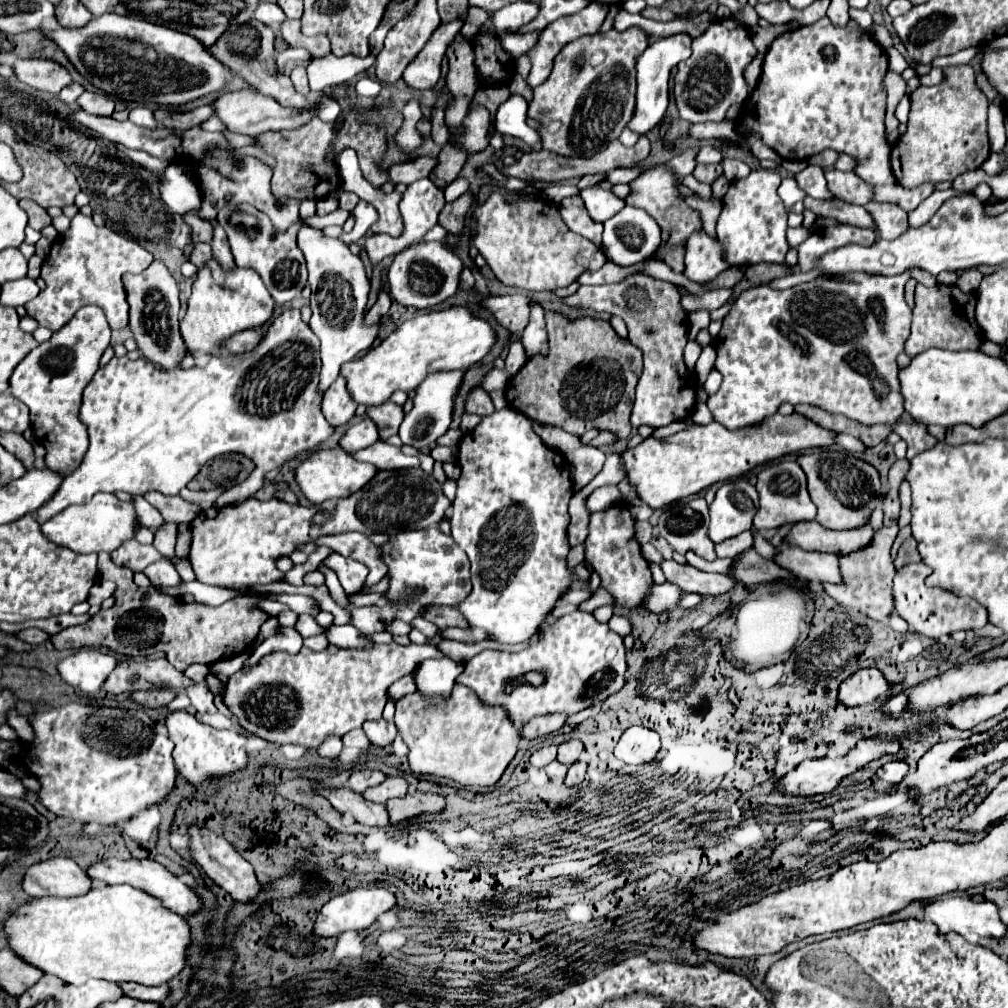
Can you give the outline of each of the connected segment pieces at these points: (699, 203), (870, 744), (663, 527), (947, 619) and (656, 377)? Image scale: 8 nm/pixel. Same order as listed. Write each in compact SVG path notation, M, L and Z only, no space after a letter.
M682 195L684 203L698 211L700 215L700 221L702 221L702 227L708 231L708 235L716 235L716 221L718 221L718 215L720 215L720 207L722 203L712 197L712 199L704 199L704 197L690 197L690 195Z
M876 735L876 737L868 737L868 739L860 739L856 743L854 749L850 749L844 757L836 757L836 759L830 759L830 757L822 757L822 759L812 759L812 761L802 761L796 769L792 769L786 777L782 777L782 781L778 783L778 789L782 793L788 793L788 795L818 795L818 793L830 793L844 777L856 773L860 767L868 765L870 761L874 759L880 759L882 755L896 755L898 751L902 749L900 741L898 739L892 739L888 735Z
M690 499L688 503L680 501L674 503L670 507L664 507L658 511L654 529L660 537L664 537L680 555L694 551L696 555L700 555L706 561L714 561L716 553L714 553L714 543L708 539L708 509L706 503L702 499Z
M908 563L900 567L894 575L894 587L892 587L894 609L908 623L910 631L930 637L930 639L938 639L942 635L948 635L960 629L964 631L980 629L988 623L986 609L980 603L972 601L972 597L958 597L938 587L930 589L924 585L926 577L928 577L928 565L924 563Z
M632 275L628 279L622 279L620 283L594 285L594 287L580 285L574 295L564 297L562 301L568 307L594 309L598 313L608 313L608 315L616 315L616 317L624 319L624 323L628 327L628 341L644 353L644 371L642 371L638 385L636 385L636 401L634 401L634 409L632 409L632 425L634 427L640 427L640 425L664 427L672 421L682 421L686 417L690 417L694 403L696 403L696 381L694 381L694 373L686 369L684 359L682 359L684 345L688 343L686 341L688 315L682 311L678 289L672 283L658 281L648 275Z

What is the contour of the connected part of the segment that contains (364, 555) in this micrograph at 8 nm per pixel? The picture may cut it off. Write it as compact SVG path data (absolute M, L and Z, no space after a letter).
M338 533L338 535L324 535L316 539L316 545L326 545L332 551L356 559L364 563L370 569L370 575L366 579L366 585L378 583L386 575L386 567L380 559L380 549L372 541L368 541L362 533Z

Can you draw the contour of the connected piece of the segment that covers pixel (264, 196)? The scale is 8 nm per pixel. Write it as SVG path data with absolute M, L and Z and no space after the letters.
M212 149L212 155L204 161L198 163L198 169L194 169L198 183L202 185L202 209L196 213L200 219L214 223L216 221L216 211L222 207L224 197L232 195L232 203L248 203L252 207L256 207L258 211L266 213L270 217L270 221L278 227L278 229L288 229L292 223L296 223L298 217L298 203L290 201L288 207L278 209L274 197L270 195L270 177L272 177L272 169L266 167L264 163L260 163L254 157L244 157L242 159L242 169L236 167L236 159L220 149Z

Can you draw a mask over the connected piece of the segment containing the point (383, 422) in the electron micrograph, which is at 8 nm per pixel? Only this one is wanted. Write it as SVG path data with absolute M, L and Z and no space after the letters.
M392 401L382 403L380 407L368 407L366 415L372 417L372 421L376 423L376 427L380 431L380 439L388 439L388 437L396 435L398 427L400 427L400 423L404 419L402 407L392 403Z

